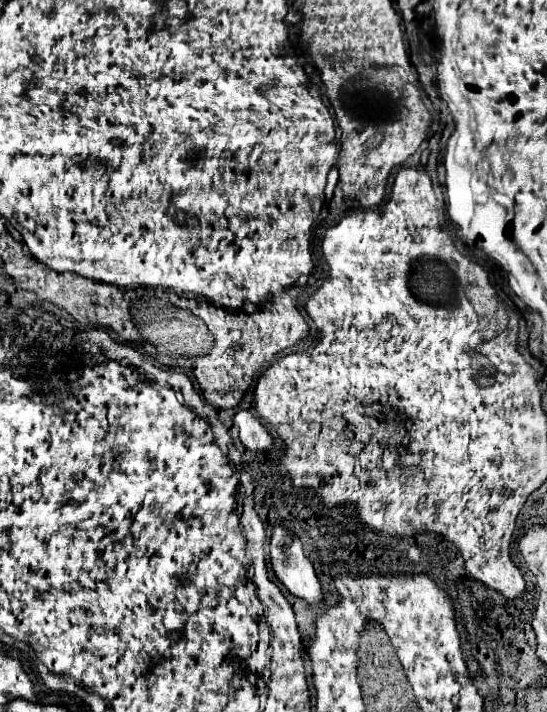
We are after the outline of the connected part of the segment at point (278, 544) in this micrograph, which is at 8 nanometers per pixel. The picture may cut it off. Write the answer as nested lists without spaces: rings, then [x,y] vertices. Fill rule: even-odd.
[[[275,527],[273,537],[271,537],[271,567],[275,571],[275,577],[285,585],[285,589],[291,595],[307,603],[325,601],[319,579],[315,575],[311,561],[303,553],[301,541],[283,527]],[[283,547],[287,547],[287,557],[289,557],[287,563],[281,553]]]

